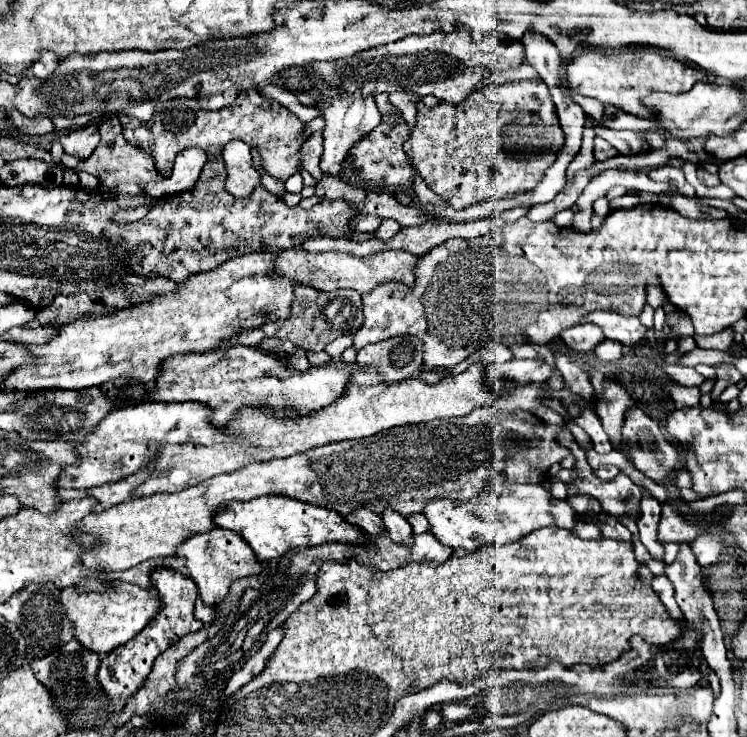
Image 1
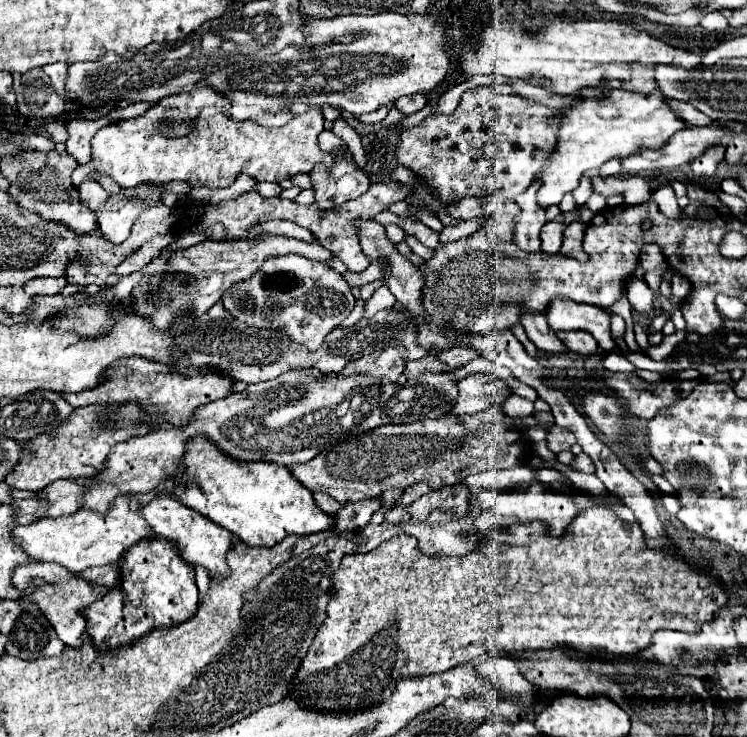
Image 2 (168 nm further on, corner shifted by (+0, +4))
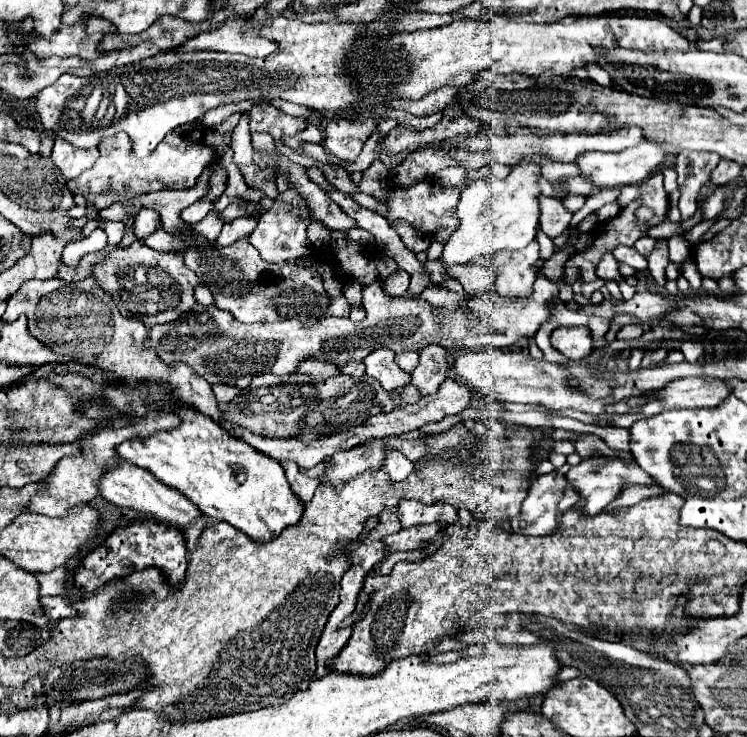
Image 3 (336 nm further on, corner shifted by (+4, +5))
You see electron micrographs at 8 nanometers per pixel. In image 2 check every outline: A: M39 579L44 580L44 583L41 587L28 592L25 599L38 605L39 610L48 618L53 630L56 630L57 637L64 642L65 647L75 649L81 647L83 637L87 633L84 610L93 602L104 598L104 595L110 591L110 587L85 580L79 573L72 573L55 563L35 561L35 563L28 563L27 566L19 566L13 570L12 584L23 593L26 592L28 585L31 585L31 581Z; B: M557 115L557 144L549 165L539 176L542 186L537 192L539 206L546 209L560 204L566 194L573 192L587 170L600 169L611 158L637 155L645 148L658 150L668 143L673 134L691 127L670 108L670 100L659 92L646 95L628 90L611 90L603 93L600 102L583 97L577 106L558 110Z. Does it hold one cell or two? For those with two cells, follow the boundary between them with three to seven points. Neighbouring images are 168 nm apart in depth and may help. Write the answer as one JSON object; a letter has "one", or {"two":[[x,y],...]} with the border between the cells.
{"A":"one","B":"one"}

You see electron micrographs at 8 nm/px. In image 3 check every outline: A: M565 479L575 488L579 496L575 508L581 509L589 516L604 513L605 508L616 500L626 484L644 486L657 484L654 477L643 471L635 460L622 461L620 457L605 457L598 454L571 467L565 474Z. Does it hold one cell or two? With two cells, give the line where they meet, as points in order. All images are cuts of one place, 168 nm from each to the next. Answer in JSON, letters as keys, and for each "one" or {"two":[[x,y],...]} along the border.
{"A":"one"}

